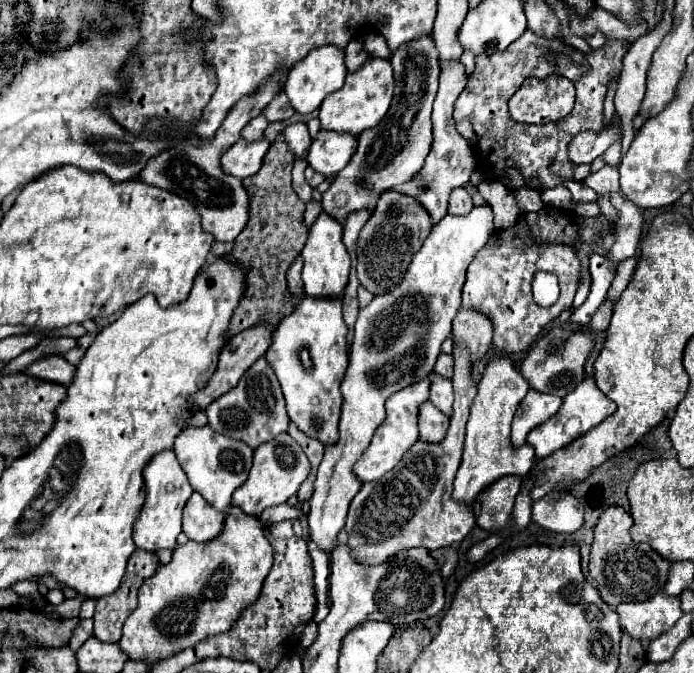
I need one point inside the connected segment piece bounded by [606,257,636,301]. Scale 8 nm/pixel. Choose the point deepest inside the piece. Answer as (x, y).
(624, 274)

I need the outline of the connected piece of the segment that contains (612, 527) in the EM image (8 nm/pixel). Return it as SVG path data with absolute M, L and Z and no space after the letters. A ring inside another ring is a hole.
M608 507L602 515L598 525L594 527L594 543L590 549L590 565L588 573L598 583L600 597L610 605L616 607L628 601L646 601L648 597L660 593L666 585L666 573L670 561L658 557L658 553L646 543L634 543L630 537L632 515L622 507Z

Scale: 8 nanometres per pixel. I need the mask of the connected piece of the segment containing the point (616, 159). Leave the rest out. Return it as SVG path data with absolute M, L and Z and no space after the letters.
M616 139L616 141L602 153L602 159L604 159L606 165L616 165L616 163L620 163L620 143L622 143L622 139Z

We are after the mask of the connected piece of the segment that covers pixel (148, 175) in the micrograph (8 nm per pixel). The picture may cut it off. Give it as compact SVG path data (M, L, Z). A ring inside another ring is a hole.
M272 75L266 79L264 85L258 87L256 93L252 95L244 95L234 107L232 111L228 111L226 119L222 121L220 129L216 131L216 135L210 141L196 141L196 143L180 143L176 147L170 147L154 157L148 159L146 167L138 173L138 181L148 183L148 185L156 185L160 189L166 189L178 197L188 199L194 209L198 211L200 219L202 219L202 231L210 233L214 237L214 241L222 241L222 243L230 243L236 239L236 235L240 233L240 229L246 225L248 221L248 197L244 193L242 181L236 177L228 177L226 173L222 173L220 169L220 157L224 153L224 149L228 149L230 145L234 145L240 139L240 131L242 127L256 115L262 113L262 109L280 93L280 77Z

